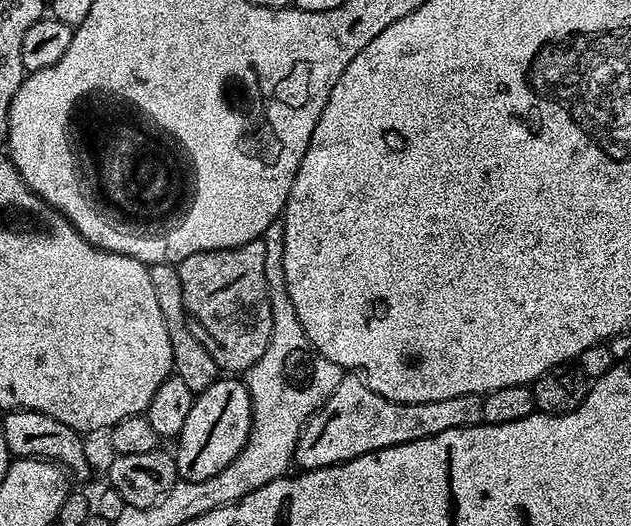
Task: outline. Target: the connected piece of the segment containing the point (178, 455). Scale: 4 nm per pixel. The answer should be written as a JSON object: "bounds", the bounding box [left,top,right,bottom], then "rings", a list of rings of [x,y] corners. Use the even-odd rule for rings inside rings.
{"bounds":[172,378,253,482],"rings":[[[220,378],[208,386],[208,390],[197,393],[192,410],[188,410],[184,430],[180,430],[176,437],[178,449],[172,452],[178,479],[204,482],[220,474],[220,470],[224,470],[224,466],[228,466],[228,462],[232,462],[232,458],[244,450],[253,424],[250,392],[241,379]]]}

